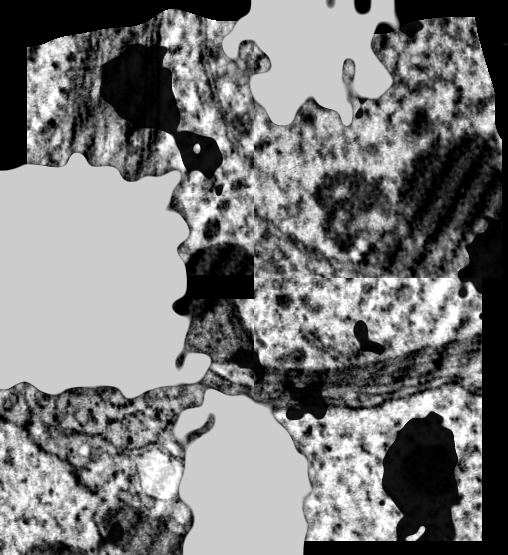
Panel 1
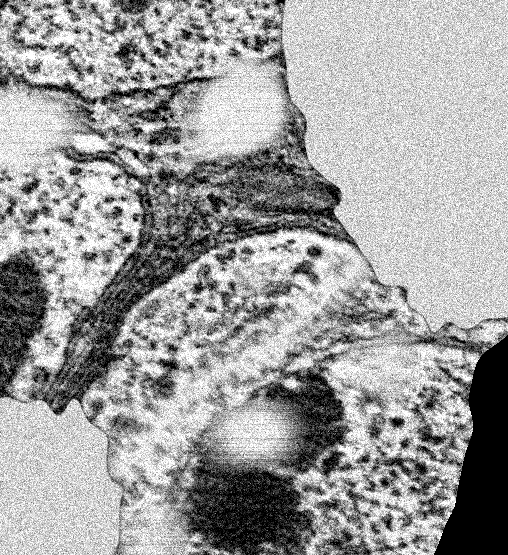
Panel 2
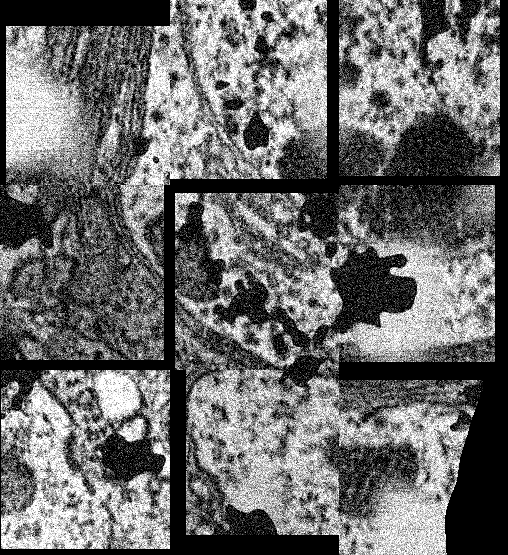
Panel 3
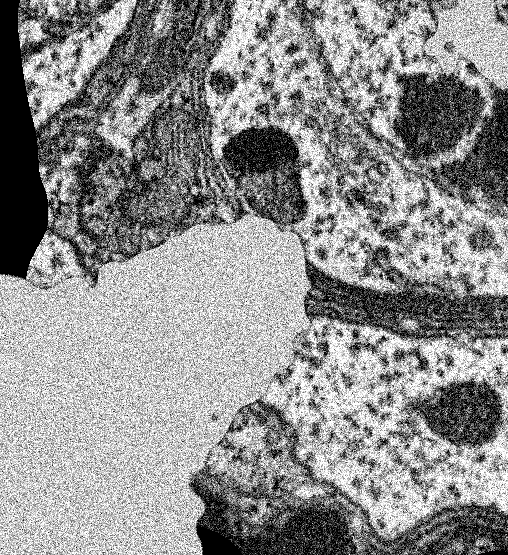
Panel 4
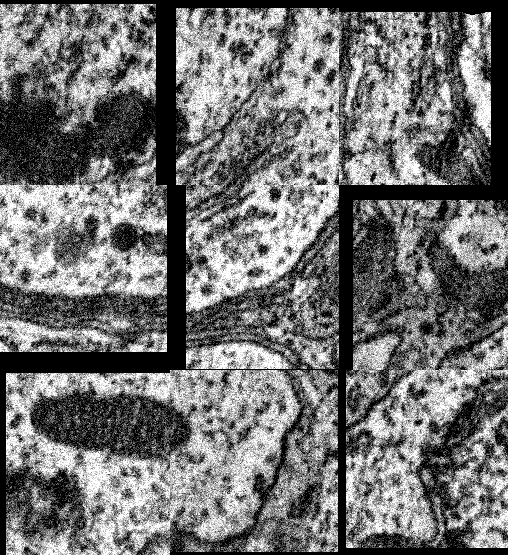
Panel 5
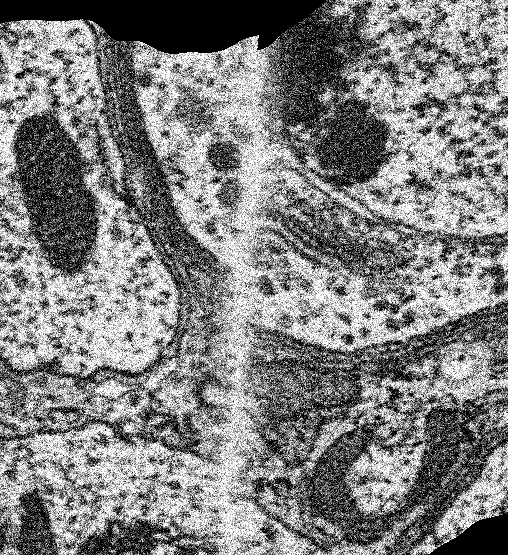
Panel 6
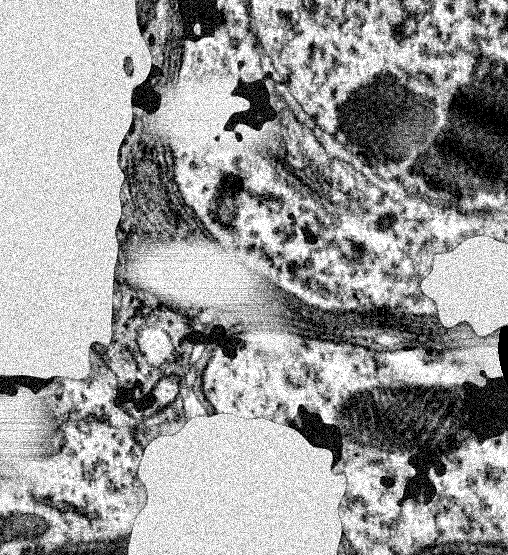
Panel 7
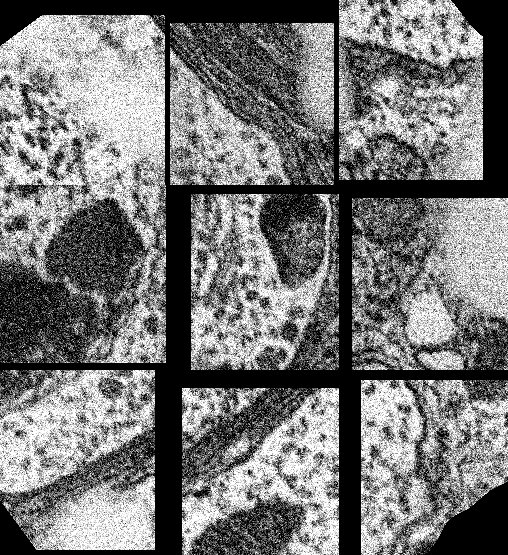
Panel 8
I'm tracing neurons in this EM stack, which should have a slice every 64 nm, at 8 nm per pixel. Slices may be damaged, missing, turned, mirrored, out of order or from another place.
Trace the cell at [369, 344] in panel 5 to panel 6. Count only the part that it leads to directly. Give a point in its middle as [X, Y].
[212, 394]

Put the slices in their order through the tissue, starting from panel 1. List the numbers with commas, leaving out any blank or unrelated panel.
1, 4, 8, 3, 7, 2, 6, 5

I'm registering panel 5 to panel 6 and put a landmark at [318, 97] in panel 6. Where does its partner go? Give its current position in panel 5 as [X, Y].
[75, 136]

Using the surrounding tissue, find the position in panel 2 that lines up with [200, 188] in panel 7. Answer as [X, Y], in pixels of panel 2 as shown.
[290, 239]

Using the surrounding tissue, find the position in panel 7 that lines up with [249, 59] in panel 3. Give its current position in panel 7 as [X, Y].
[302, 13]

